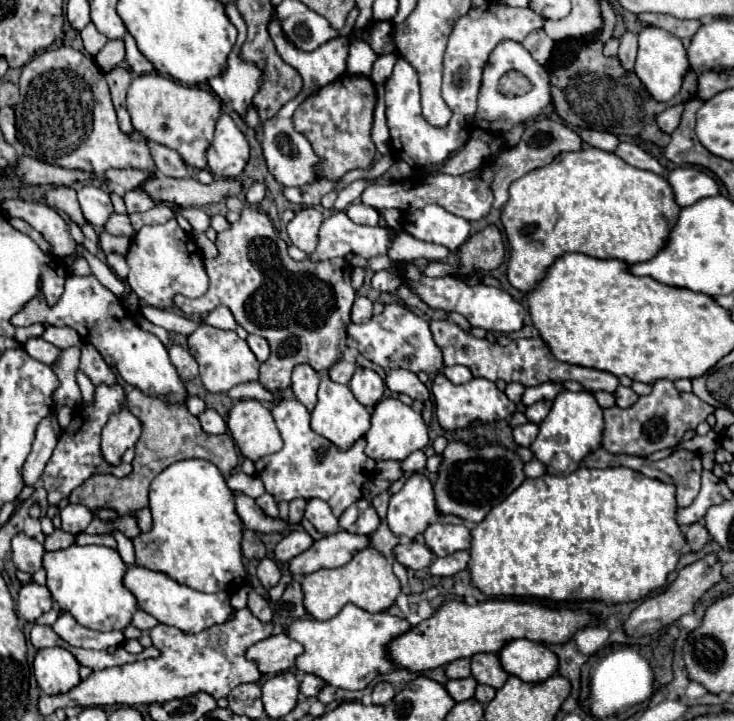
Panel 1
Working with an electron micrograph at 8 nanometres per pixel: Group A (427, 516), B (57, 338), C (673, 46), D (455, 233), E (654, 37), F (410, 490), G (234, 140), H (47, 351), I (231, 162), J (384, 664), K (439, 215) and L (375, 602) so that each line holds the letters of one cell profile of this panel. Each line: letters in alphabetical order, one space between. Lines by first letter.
A F
B
C E
D K
G I
H
J
L

